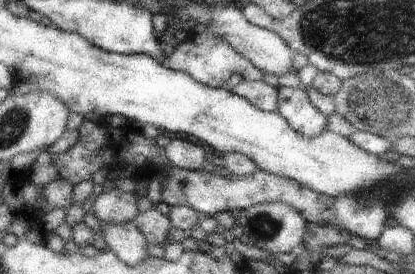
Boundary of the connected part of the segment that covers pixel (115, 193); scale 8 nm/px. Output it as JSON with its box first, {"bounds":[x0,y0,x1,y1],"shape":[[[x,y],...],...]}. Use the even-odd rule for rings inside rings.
{"bounds":[89,189,137,224],"shape":[[[113,189],[103,192],[89,201],[89,208],[95,218],[101,222],[115,222],[115,224],[132,223],[137,217],[137,198],[131,192]]]}

